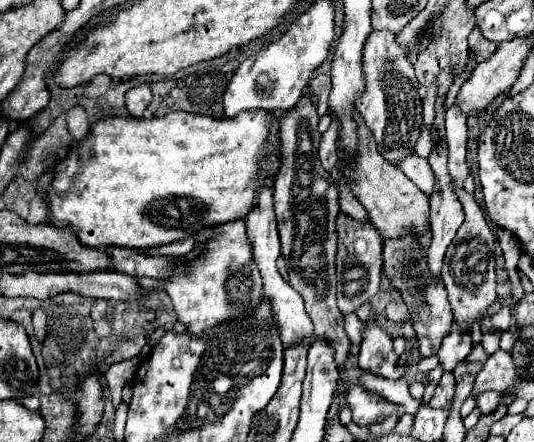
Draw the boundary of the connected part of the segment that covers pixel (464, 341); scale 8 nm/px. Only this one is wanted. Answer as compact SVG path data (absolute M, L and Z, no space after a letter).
M454 323L450 335L444 337L440 351L438 351L440 367L444 369L444 373L454 371L456 365L466 359L470 349L472 349L472 337L468 333L460 333L460 327Z

